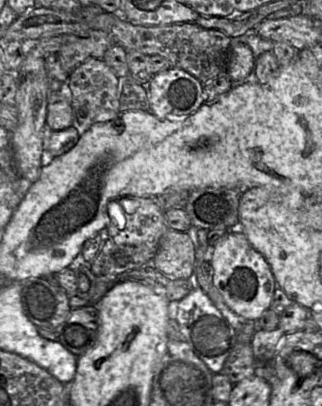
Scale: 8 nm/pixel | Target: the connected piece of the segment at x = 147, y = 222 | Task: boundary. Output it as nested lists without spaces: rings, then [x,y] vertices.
[[[123,197],[118,200],[122,207],[126,225],[119,229],[114,220],[110,220],[107,226],[109,236],[118,245],[138,245],[145,242],[158,243],[163,234],[169,230],[165,221],[165,211],[163,211],[155,199],[152,197]]]

